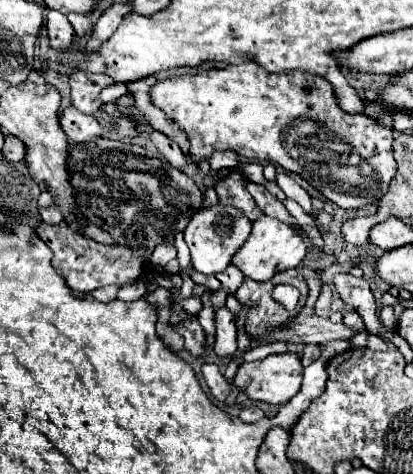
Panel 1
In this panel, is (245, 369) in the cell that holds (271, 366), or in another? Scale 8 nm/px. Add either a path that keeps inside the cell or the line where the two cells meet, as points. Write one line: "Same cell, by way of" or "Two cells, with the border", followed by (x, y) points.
Same cell, by way of (258, 374)

